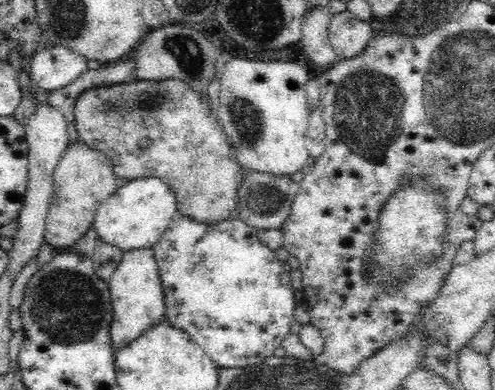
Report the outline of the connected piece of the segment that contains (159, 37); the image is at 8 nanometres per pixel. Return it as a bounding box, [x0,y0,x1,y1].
[133,23,218,95]

